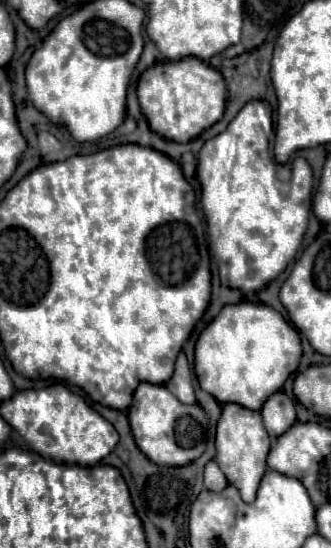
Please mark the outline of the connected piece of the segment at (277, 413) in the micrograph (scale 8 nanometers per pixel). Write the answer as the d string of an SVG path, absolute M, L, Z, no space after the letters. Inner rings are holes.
M277 391L273 393L273 397L269 397L261 409L261 417L263 417L263 425L267 429L267 433L275 439L281 433L285 433L297 419L295 419L295 405L293 401L283 393Z

